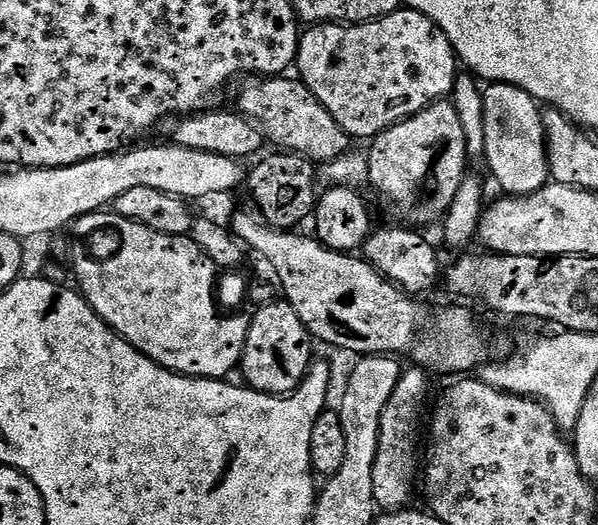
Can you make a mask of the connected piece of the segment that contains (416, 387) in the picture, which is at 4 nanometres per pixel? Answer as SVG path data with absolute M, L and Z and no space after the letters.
M422 369L403 370L400 381L388 397L388 405L384 405L384 417L380 417L380 449L376 453L376 465L372 469L372 489L374 502L382 509L402 509L407 506L410 494L414 491L414 470L419 470L420 459L414 454L419 454L420 439L418 443L418 422L422 419L422 406L426 403L426 394L430 391L430 383L426 380L427 372Z

